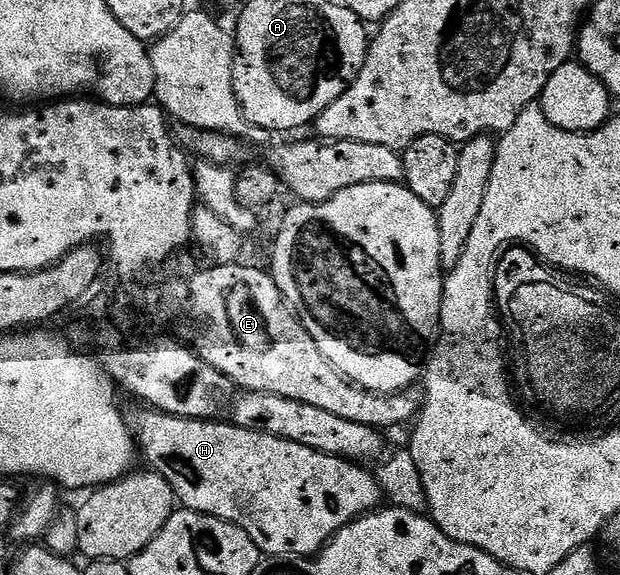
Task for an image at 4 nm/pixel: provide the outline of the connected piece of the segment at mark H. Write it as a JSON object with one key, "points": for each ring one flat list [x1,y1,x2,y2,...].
{"points":[[143,410,133,416,133,435,141,447,141,452,147,455,147,460,154,471,160,472,169,482,171,489,175,491,175,499,184,509,191,509,197,512,204,512,205,515,216,516,226,520,229,524,235,524,244,532,249,534,251,541,259,548,263,556,298,556,314,557,322,549,323,545,331,539,335,533,340,532,345,525,352,524,361,516,366,516,368,512,376,511,384,499,382,488,374,471,366,472,366,467,350,460,343,460,340,456,330,456,321,454,317,450,309,450,309,446,301,446,297,442,289,442,280,436,270,436,267,432,258,432,242,428,230,422,216,422,215,420,190,420,184,416,171,416,167,412,157,412,154,410]]}

